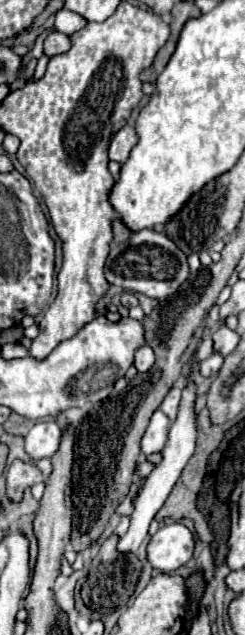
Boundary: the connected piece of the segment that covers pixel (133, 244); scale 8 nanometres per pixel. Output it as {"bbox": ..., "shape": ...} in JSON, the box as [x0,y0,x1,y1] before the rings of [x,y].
{"bbox":[104,229,190,299],"shape":[[[144,229],[144,231],[132,233],[120,245],[112,243],[110,255],[106,259],[104,275],[108,283],[118,285],[126,291],[142,293],[152,299],[166,299],[172,293],[176,293],[176,289],[180,289],[180,285],[188,279],[190,267],[188,267],[186,253],[172,239],[168,239],[162,231]]]}

